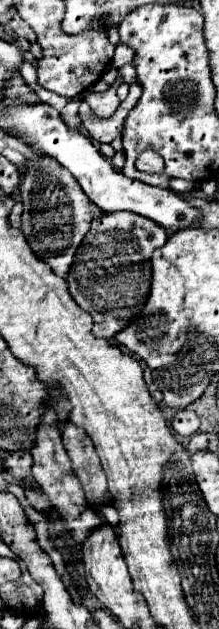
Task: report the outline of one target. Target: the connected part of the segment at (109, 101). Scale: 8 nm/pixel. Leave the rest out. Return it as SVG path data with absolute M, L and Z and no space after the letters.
M111 87L109 91L105 93L95 93L95 91L89 91L87 95L83 95L83 99L89 103L89 107L93 109L93 113L97 117L111 117L117 107L119 107L119 97L115 95L115 87Z

